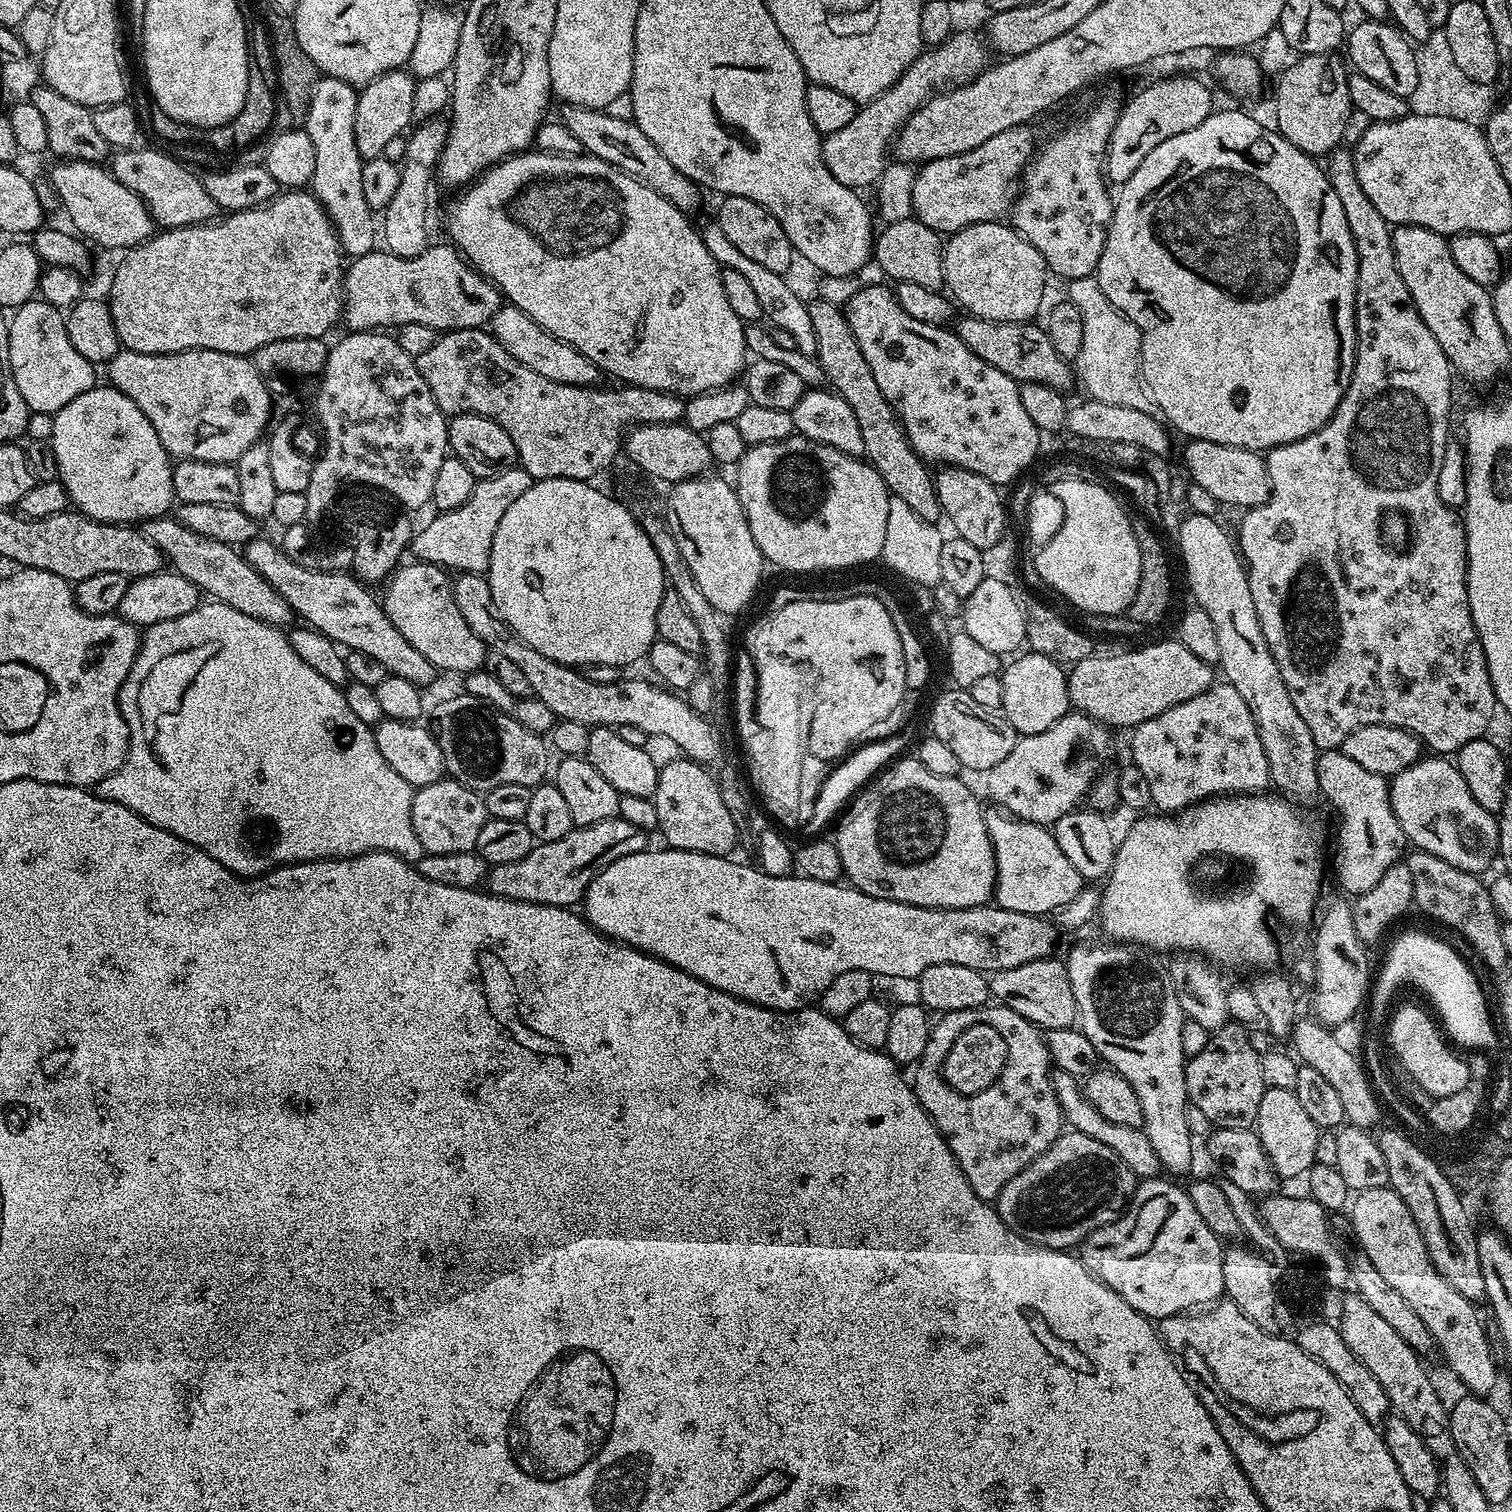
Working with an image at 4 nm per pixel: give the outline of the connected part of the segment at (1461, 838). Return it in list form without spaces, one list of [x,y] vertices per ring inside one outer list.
[[[1428,754],[1415,760],[1413,764],[1406,766],[1406,770],[1391,777],[1388,797],[1398,818],[1398,826],[1402,826],[1404,831],[1404,839],[1413,849],[1434,854],[1434,858],[1442,858],[1442,862],[1450,862],[1450,866],[1458,866],[1458,870],[1477,874],[1484,874],[1491,866],[1492,860],[1494,864],[1498,856],[1496,816],[1482,810],[1482,806],[1474,802],[1474,794],[1470,794],[1466,778],[1462,778],[1462,774],[1451,759],[1440,754]]]

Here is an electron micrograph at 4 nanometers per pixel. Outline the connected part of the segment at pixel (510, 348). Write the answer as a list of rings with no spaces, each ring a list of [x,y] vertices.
[[[507,302],[501,303],[500,309],[492,315],[490,331],[492,337],[511,356],[518,358],[518,362],[530,366],[534,374],[542,374],[542,378],[551,378],[554,382],[562,382],[570,386],[592,386],[599,381],[596,379],[602,376],[601,369],[597,368],[594,362],[590,362],[590,358],[574,350],[574,346],[554,338],[554,334],[542,330],[542,326],[538,326],[534,318],[518,310],[518,306]]]

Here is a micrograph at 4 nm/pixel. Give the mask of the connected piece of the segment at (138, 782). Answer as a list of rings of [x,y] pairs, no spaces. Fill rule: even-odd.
[[[204,602],[199,608],[190,610],[190,614],[182,614],[182,618],[170,618],[170,622],[147,625],[134,658],[134,666],[130,666],[130,674],[120,687],[120,709],[128,727],[128,759],[121,768],[114,770],[114,774],[95,785],[96,795],[110,802],[118,802],[118,806],[126,806],[126,810],[134,810],[134,814],[146,822],[210,854],[210,858],[222,862],[226,870],[236,875],[255,878],[285,864],[335,860],[341,856],[361,856],[367,852],[393,852],[409,862],[424,857],[424,847],[414,834],[410,818],[414,791],[412,785],[391,769],[378,750],[375,731],[350,711],[343,691],[337,685],[326,682],[322,674],[310,670],[310,666],[306,666],[306,662],[294,654],[294,646],[290,646],[287,635],[275,624],[258,622],[258,618],[250,618],[250,614],[242,614],[225,604]],[[263,816],[272,827],[272,837],[265,842],[264,848],[244,844],[244,831],[248,823],[260,820]]]

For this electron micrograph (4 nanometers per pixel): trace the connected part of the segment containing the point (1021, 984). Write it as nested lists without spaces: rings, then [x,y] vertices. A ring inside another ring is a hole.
[[[1049,958],[1026,962],[1026,966],[1014,966],[1010,970],[991,973],[990,996],[1003,1007],[1022,1014],[1041,1030],[1070,1028],[1077,1023],[1074,990],[1070,986],[1070,974],[1063,959]]]

